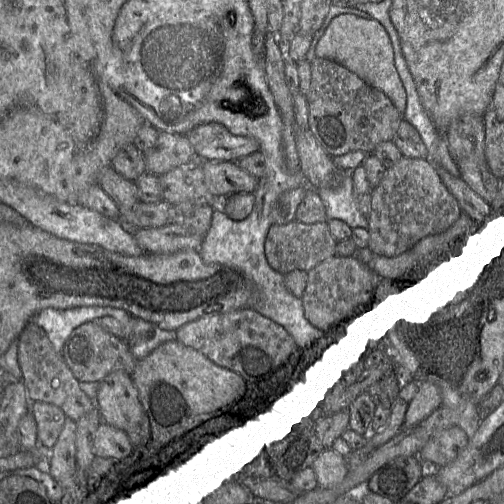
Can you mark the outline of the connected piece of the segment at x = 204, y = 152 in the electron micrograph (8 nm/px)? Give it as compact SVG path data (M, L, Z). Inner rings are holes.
M214 122L201 124L186 136L202 161L238 162L260 149L255 139L233 135L224 125Z

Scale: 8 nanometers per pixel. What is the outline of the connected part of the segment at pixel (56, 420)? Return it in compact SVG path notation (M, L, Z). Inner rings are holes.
M44 402L32 404L31 413L36 420L41 444L50 452L57 443L67 418L57 406Z

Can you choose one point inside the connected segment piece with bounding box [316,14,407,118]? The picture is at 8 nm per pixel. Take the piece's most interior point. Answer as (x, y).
(363, 46)

